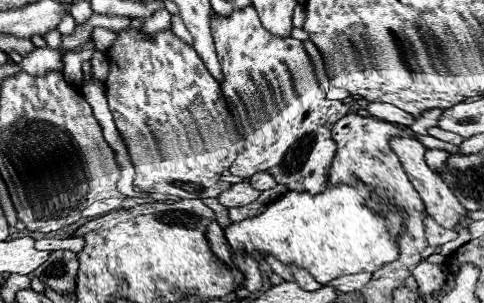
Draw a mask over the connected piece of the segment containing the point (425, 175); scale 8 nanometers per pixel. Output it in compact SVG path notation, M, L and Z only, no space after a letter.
M396 137L396 139L392 139L392 149L396 151L400 163L404 165L404 169L406 169L406 173L408 173L412 185L416 187L416 191L418 191L418 195L420 195L420 199L424 201L426 213L428 213L436 223L440 223L442 227L446 227L446 229L458 229L460 221L468 217L468 211L458 203L454 191L442 181L442 177L440 177L438 173L434 173L434 171L426 165L426 161L424 161L424 151L426 151L426 147L424 147L420 141L416 141L416 139Z

